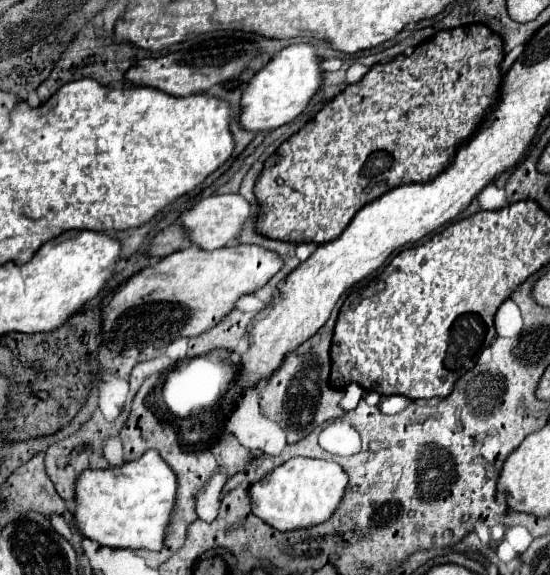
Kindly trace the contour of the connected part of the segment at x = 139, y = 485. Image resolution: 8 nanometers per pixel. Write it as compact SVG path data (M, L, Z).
M149 449L137 461L119 467L85 471L77 479L75 523L81 533L107 547L159 551L171 525L179 481L163 457Z

